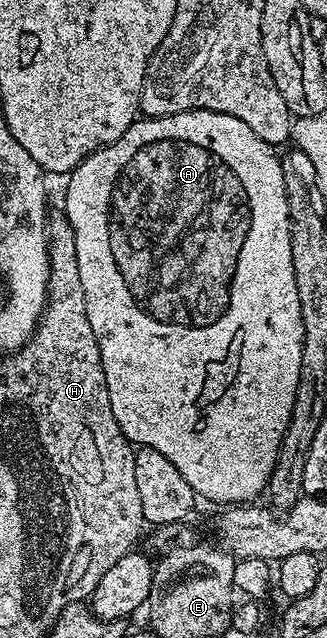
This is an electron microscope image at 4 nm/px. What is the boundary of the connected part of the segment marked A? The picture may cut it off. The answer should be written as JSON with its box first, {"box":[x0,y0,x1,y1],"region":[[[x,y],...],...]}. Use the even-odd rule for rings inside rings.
{"box":[64,110,304,504],"region":[[[193,110],[192,112],[180,112],[169,114],[163,118],[143,117],[136,120],[112,144],[103,146],[102,149],[92,152],[78,167],[71,170],[66,182],[66,207],[64,213],[66,219],[72,224],[72,232],[76,240],[76,264],[80,268],[80,284],[84,284],[84,304],[88,312],[88,324],[92,324],[92,332],[96,332],[96,344],[100,344],[100,360],[104,364],[104,380],[108,384],[108,400],[112,400],[112,416],[116,416],[116,424],[124,432],[124,436],[135,447],[151,446],[156,452],[164,452],[176,468],[180,468],[180,476],[192,484],[195,495],[199,499],[207,498],[210,502],[226,502],[222,504],[250,504],[254,498],[266,489],[266,481],[270,479],[272,468],[276,464],[278,449],[282,443],[282,437],[286,431],[286,425],[292,412],[292,404],[298,388],[300,376],[300,358],[302,356],[302,337],[304,336],[304,320],[300,316],[300,296],[296,293],[296,272],[292,272],[292,244],[290,243],[290,217],[288,216],[288,200],[286,199],[286,185],[284,184],[284,172],[282,171],[283,159],[277,158],[275,147],[270,146],[244,120],[236,120],[236,116],[228,116],[220,112],[208,112],[207,110]]]}

